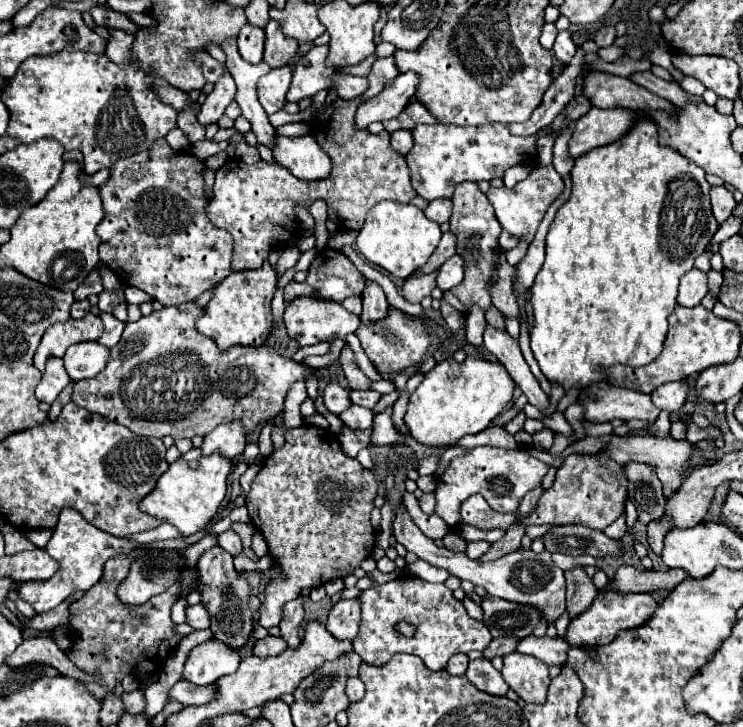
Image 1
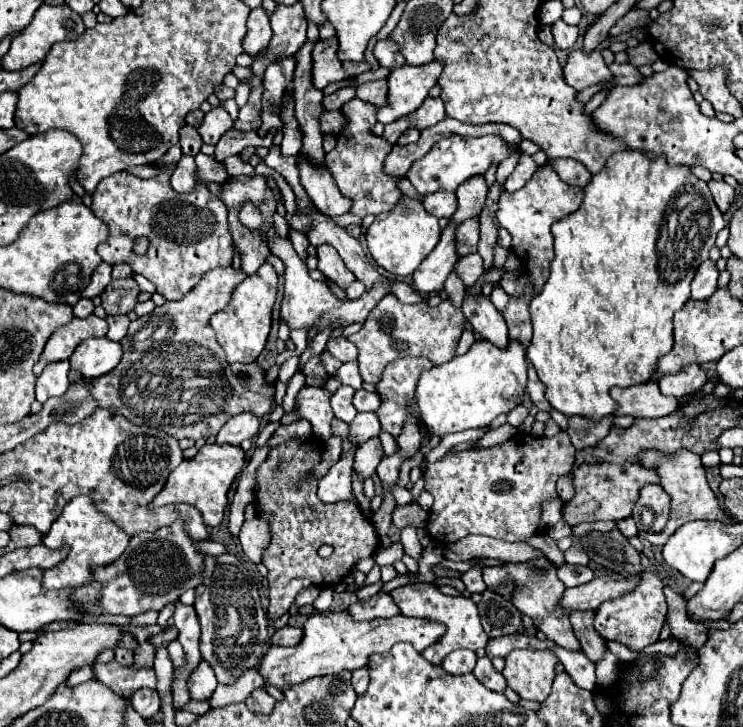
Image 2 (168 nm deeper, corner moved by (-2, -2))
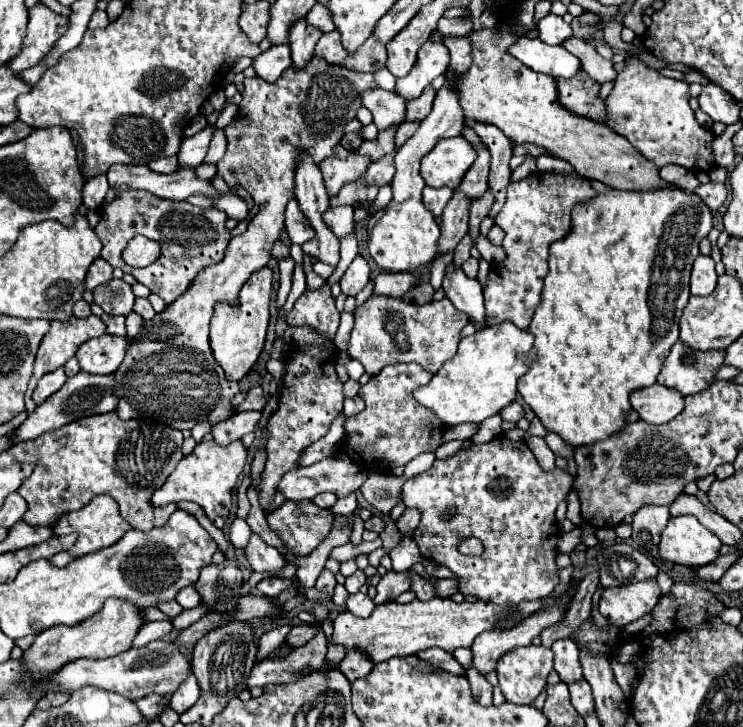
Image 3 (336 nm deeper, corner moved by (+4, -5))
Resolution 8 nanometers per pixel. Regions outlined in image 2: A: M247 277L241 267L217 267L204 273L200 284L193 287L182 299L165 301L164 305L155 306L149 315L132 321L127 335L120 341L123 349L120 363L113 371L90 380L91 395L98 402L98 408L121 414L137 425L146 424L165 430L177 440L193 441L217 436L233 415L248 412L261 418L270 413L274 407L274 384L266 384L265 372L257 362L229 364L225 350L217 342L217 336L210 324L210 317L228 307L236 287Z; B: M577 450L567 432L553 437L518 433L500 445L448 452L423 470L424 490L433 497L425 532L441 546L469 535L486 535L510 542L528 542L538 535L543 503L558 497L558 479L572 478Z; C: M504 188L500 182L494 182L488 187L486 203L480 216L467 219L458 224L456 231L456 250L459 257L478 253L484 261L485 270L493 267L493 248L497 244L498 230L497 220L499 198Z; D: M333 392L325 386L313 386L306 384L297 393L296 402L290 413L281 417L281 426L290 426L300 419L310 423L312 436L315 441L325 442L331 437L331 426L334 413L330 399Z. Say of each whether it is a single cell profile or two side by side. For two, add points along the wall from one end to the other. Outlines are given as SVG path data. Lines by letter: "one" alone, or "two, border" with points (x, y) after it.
A: one
B: one
C: two, border (480, 216), (477, 242), (478, 252)
D: one

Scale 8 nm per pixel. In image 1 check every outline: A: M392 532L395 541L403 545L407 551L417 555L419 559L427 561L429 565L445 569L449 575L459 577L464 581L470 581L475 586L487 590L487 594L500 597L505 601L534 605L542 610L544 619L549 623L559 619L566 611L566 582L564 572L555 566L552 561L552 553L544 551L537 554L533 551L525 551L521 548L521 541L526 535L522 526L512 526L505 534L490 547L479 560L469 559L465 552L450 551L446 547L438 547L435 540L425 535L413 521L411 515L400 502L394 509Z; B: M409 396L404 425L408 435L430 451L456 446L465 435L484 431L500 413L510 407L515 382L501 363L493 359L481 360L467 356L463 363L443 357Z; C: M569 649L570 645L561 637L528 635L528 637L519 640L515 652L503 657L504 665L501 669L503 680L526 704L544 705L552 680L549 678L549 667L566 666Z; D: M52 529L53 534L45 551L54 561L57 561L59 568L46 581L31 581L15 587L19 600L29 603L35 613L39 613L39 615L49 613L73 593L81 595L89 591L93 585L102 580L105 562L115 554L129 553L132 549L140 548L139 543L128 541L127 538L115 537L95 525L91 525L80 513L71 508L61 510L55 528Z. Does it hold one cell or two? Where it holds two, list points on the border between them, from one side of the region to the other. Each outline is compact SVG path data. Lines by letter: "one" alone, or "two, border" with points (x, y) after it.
A: two, border (520, 548), (488, 561), (479, 559)
B: one
C: two, border (515, 652), (535, 656), (548, 668)
D: one

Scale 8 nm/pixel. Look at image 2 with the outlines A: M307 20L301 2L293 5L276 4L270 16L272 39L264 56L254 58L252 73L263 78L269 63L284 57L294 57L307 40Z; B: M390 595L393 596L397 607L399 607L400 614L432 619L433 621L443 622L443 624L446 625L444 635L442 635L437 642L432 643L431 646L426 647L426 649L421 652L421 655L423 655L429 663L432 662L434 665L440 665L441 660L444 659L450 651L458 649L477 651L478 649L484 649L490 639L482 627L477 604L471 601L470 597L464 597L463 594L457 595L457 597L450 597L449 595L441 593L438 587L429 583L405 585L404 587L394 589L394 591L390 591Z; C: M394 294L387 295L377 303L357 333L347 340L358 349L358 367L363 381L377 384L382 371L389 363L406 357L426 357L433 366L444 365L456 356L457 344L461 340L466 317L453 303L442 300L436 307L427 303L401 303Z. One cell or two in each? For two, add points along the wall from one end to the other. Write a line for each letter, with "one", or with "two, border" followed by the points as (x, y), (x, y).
A: one
B: one
C: one

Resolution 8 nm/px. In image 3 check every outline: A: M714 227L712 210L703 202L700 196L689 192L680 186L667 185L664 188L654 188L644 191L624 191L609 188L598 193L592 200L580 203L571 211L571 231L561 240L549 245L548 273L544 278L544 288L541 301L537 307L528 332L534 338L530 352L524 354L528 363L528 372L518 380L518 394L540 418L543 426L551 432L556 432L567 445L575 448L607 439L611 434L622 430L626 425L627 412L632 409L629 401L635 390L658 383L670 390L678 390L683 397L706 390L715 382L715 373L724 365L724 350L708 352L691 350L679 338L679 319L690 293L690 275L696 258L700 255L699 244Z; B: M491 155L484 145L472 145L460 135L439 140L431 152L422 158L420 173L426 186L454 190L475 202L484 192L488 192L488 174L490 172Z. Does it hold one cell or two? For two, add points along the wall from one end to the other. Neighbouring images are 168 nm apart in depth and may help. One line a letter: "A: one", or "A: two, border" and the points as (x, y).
A: two, border (678, 341), (670, 348), (669, 353), (662, 360), (656, 376), (656, 382)
B: two, border (474, 145), (476, 158), (466, 170), (454, 191)

